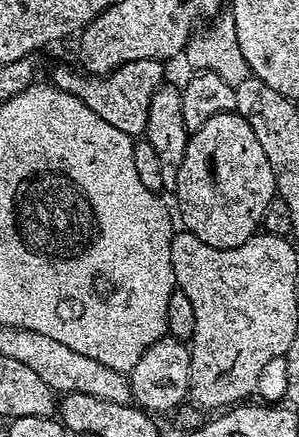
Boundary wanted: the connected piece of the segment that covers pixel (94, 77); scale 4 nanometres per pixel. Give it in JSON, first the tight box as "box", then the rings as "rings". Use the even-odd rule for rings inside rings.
{"box":[52,59,164,139],"rings":[[[132,59],[119,69],[101,75],[74,69],[69,69],[66,65],[56,66],[52,84],[68,95],[76,95],[76,99],[80,99],[84,107],[92,107],[92,111],[96,111],[96,115],[100,115],[104,123],[112,123],[116,131],[124,131],[124,135],[135,139],[145,134],[152,95],[156,95],[158,88],[164,84],[163,62],[156,59]]]}

